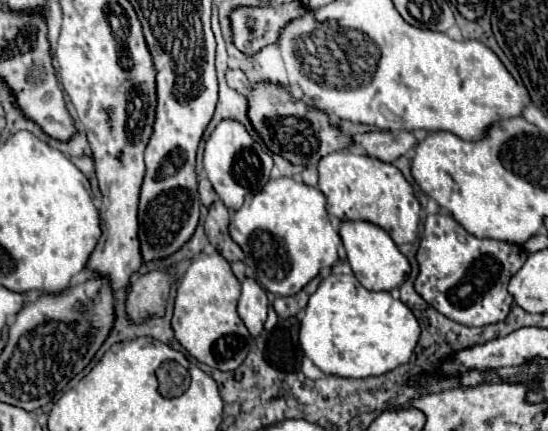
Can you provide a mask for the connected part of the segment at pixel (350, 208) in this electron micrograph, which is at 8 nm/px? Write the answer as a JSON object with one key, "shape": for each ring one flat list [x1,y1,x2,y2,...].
{"shape":[[349,149,335,151,319,161,319,185,327,195,327,211,341,221,369,221,385,229,397,245,413,243,419,233,421,205,411,185,391,163]]}

